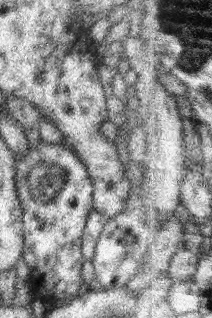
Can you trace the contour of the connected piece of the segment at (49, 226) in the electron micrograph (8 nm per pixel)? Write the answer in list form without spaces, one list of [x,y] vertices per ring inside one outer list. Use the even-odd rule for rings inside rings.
[[[40,140],[37,144],[28,144],[28,152],[16,156],[16,191],[23,210],[24,249],[22,257],[30,268],[27,285],[34,299],[60,300],[66,302],[85,288],[81,278],[81,267],[85,262],[81,245],[87,216],[94,209],[92,194],[94,186],[78,154],[69,146],[46,144]]]

